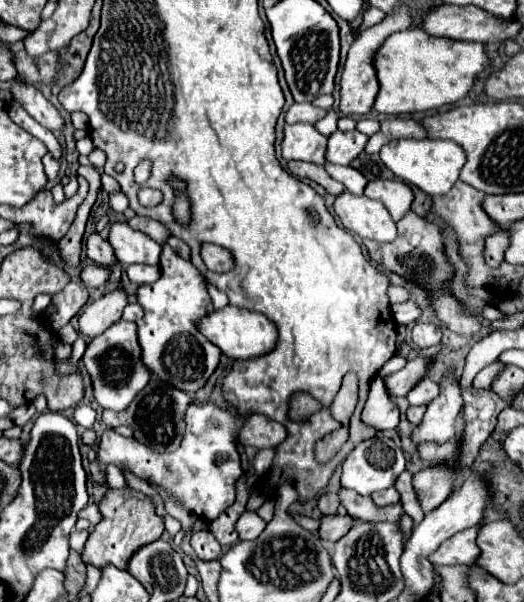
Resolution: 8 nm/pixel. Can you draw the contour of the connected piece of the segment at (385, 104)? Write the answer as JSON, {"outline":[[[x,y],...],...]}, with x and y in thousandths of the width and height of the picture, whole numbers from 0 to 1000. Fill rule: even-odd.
{"outline":[[[782,47],[748,56],[733,70],[718,90],[714,110],[725,133],[714,179],[729,189],[786,189],[882,166],[905,143],[905,130],[935,110],[935,96],[916,70],[832,63],[805,47]]]}

